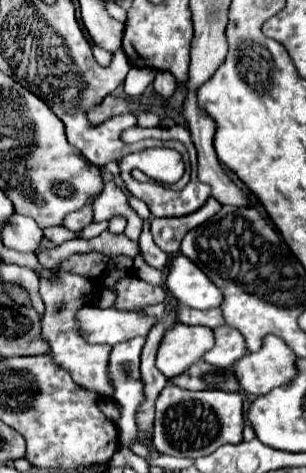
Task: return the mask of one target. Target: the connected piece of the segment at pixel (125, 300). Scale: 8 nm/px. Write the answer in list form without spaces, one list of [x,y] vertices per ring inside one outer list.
[[[122,277],[116,285],[114,285],[118,297],[116,297],[116,309],[124,309],[130,311],[134,307],[142,307],[142,305],[154,305],[154,303],[162,303],[164,301],[164,289],[162,287],[154,287],[138,277]]]

